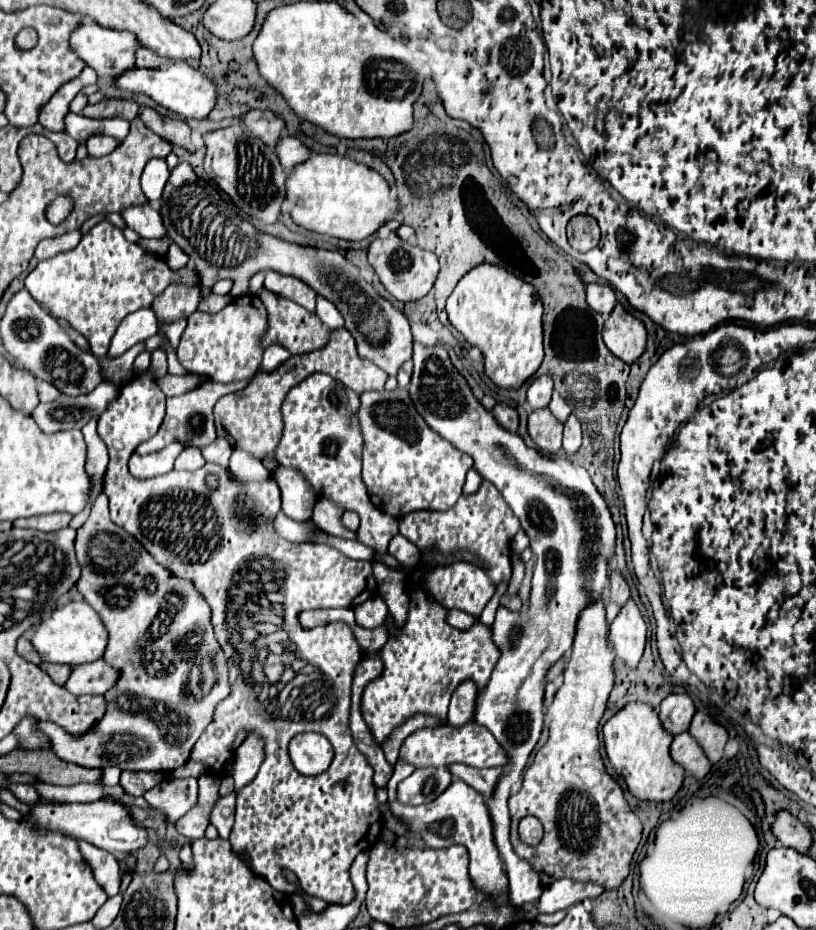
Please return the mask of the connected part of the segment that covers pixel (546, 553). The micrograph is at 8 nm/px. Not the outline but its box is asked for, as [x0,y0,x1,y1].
[411,344,615,906]

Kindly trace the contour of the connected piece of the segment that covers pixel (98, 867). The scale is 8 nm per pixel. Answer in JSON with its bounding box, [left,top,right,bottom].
[79,842,121,896]

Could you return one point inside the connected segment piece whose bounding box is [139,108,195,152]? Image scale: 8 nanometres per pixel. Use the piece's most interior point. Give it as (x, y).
(177, 132)

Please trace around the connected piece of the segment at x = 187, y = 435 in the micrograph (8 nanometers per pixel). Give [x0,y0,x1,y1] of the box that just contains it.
[137,378,251,456]

